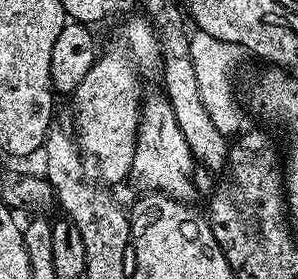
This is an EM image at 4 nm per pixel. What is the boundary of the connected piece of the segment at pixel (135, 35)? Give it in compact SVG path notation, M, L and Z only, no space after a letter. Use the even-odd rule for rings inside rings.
M145 17L130 18L119 28L114 43L95 57L92 68L88 68L88 76L84 76L80 88L74 90L72 129L83 155L98 161L97 177L107 187L114 188L117 182L131 177L132 156L136 152L138 139L138 119L142 116L144 97L141 74L149 70L157 71L161 61L162 53L153 26Z

